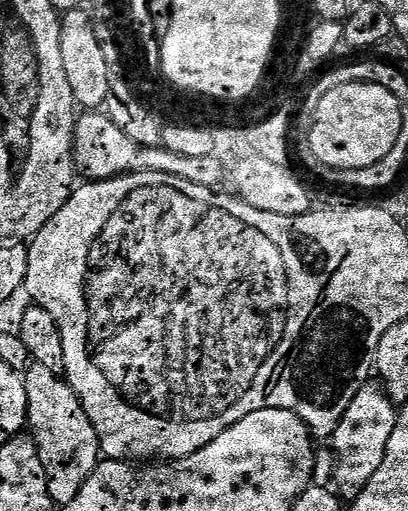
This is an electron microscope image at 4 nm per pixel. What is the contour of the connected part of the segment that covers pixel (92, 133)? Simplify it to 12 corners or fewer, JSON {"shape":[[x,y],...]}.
{"shape":[[104,112],[76,119],[85,179],[166,172],[201,181],[194,156],[130,140]]}

